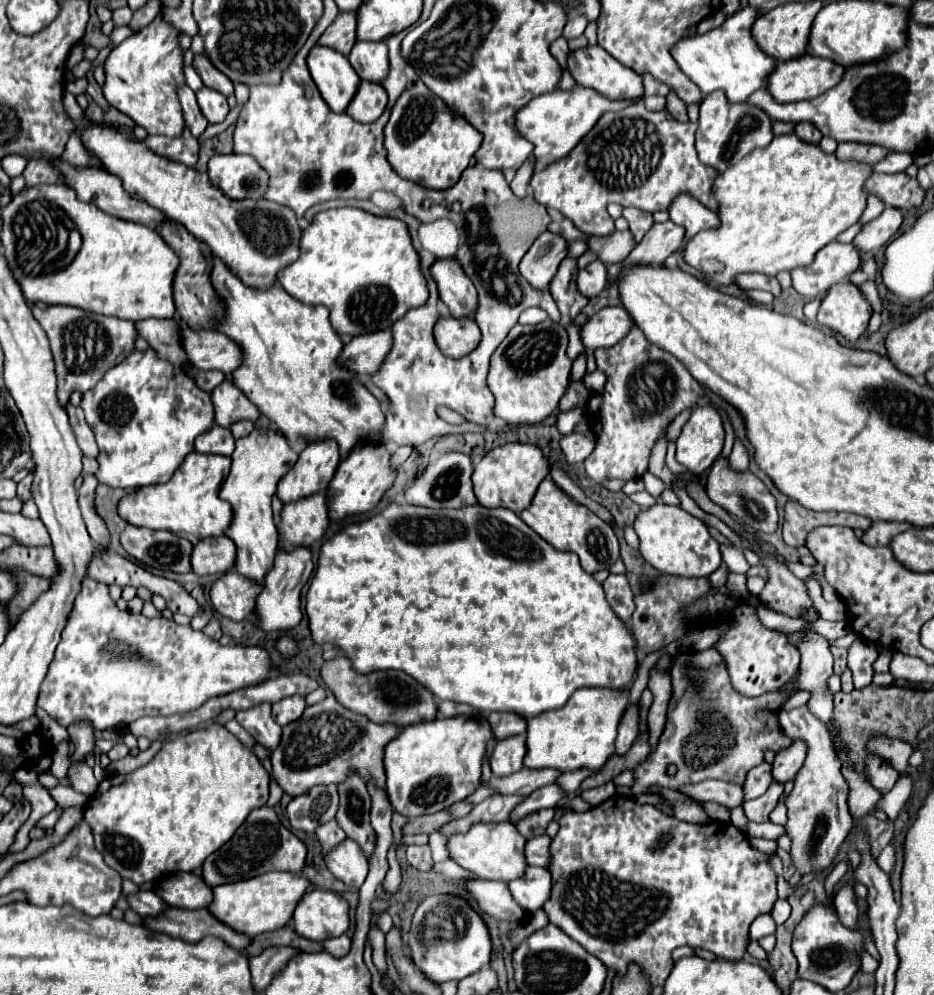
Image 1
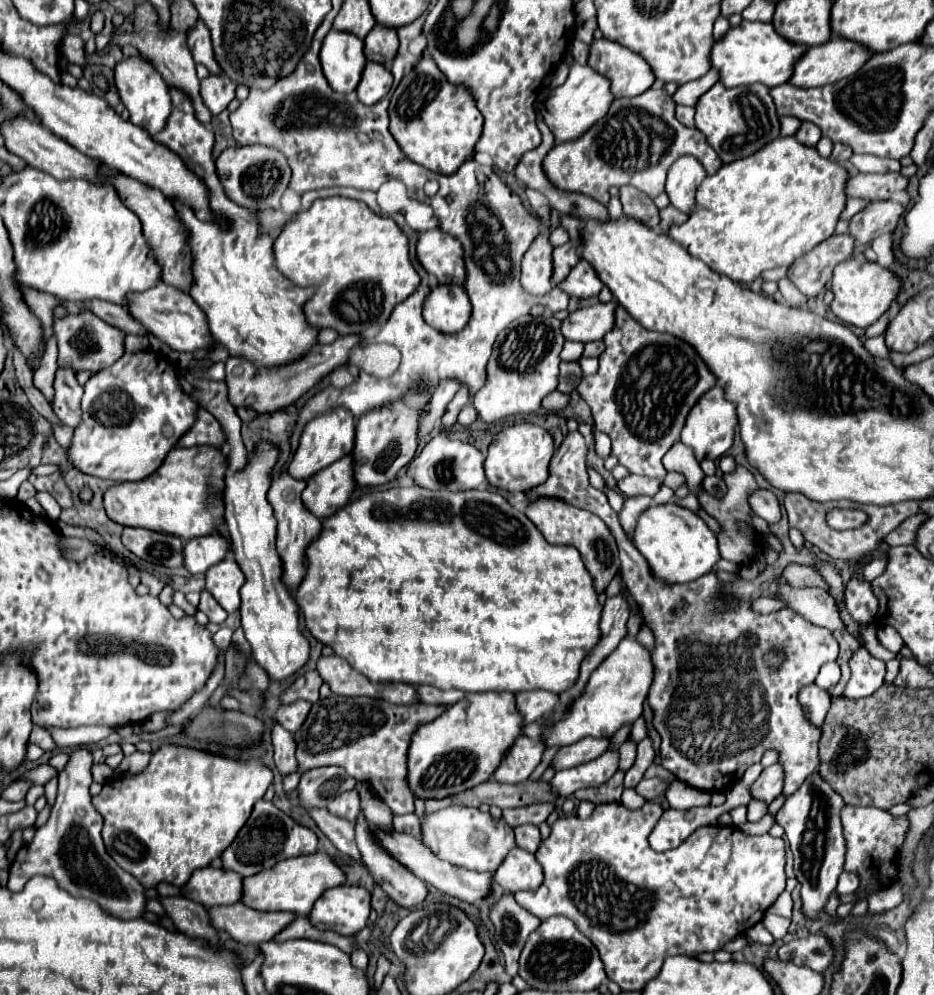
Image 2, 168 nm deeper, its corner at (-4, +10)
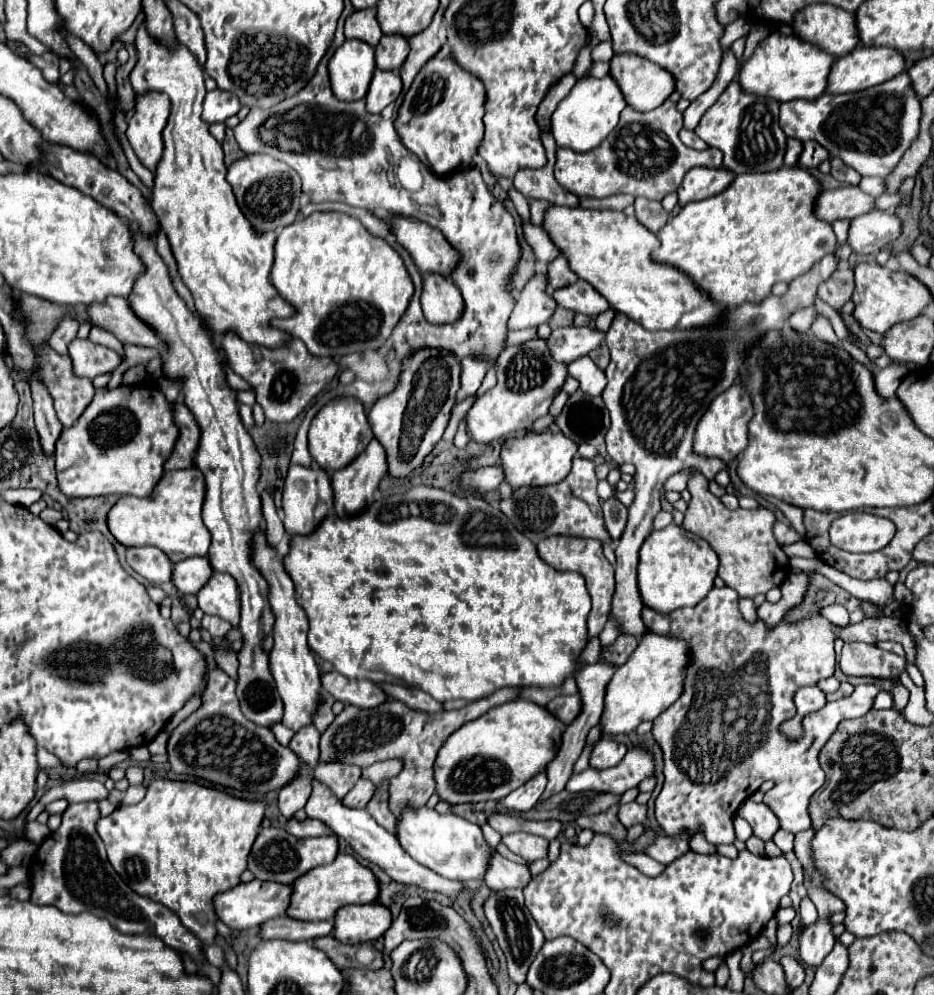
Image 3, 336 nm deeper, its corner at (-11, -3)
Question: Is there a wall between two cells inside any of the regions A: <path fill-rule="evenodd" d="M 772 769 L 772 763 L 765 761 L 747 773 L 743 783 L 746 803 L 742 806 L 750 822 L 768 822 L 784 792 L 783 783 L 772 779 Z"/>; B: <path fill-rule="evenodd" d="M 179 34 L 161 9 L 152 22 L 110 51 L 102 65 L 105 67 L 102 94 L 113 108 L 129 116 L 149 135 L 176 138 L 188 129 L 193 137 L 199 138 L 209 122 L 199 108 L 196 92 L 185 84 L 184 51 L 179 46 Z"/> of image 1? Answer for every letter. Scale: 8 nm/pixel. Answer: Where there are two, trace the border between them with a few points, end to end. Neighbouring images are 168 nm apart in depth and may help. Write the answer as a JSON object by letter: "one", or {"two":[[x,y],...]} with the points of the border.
{"A":{"two":[[772,779],[761,795],[746,801]]},"B":{"two":[[186,85],[182,85],[177,90],[179,107],[186,128]]}}

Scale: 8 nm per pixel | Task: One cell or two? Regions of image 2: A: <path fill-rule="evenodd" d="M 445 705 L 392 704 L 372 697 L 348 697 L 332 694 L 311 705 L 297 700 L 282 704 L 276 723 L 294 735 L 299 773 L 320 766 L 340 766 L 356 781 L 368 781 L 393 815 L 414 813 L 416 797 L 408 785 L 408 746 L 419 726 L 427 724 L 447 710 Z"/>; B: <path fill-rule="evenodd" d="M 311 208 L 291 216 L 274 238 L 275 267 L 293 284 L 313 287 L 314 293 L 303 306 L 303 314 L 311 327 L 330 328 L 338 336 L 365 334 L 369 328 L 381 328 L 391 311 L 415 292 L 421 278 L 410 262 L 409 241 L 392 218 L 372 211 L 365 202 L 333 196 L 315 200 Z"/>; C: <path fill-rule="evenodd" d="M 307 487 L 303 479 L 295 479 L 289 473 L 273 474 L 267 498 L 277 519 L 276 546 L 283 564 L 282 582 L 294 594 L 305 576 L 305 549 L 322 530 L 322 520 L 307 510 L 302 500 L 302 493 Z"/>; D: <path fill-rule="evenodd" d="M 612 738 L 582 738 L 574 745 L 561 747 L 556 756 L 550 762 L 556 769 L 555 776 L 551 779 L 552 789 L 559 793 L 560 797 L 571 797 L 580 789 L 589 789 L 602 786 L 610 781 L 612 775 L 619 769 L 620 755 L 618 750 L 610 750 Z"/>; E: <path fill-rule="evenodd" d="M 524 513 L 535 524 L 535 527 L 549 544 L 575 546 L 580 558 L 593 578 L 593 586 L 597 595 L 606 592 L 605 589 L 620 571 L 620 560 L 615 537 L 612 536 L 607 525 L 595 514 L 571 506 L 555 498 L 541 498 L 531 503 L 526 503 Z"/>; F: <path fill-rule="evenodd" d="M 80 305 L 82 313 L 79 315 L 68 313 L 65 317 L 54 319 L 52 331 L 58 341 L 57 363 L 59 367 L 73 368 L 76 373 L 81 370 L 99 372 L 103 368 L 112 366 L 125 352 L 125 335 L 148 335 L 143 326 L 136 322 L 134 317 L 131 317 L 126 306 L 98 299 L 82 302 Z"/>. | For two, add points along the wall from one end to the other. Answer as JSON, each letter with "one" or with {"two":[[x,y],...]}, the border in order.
{"A":{"two":[[312,705],[305,720],[295,734]]},"B":"one","C":"one","D":{"two":[[609,749],[591,761],[556,770]]},"E":"one","F":{"two":[[82,311],[89,310],[111,325],[115,325],[126,334]]}}

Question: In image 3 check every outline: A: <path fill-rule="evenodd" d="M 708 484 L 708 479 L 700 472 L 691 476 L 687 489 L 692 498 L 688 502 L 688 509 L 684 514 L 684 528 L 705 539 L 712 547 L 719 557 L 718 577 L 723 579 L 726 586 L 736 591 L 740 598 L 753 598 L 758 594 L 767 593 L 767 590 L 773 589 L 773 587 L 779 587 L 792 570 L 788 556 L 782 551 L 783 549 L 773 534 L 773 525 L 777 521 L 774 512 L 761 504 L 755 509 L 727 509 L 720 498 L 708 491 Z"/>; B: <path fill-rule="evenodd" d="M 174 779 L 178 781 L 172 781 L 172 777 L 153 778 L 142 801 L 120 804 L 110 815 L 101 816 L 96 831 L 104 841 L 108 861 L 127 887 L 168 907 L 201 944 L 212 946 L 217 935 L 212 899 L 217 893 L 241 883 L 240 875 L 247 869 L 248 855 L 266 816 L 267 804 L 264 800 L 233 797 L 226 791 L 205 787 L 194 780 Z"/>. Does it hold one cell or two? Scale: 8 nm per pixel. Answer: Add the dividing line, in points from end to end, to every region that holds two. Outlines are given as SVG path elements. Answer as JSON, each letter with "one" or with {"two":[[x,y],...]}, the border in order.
{"A":"one","B":"one"}

